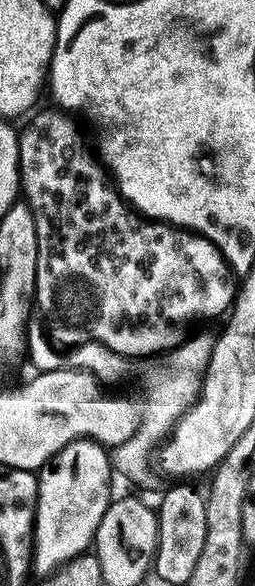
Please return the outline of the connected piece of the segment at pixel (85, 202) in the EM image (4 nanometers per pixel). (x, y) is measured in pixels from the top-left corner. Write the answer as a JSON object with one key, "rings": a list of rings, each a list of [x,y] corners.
{"rings":[[[38,110],[32,116],[34,119],[25,128],[22,126],[19,131],[21,191],[29,207],[33,210],[35,233],[39,237],[35,303],[39,311],[42,311],[49,318],[50,324],[48,323],[48,326],[51,328],[52,338],[58,344],[69,342],[69,344],[72,344],[74,342],[73,331],[81,331],[80,338],[82,340],[102,343],[107,349],[111,349],[115,353],[124,355],[133,361],[136,361],[140,355],[157,357],[164,352],[169,352],[173,348],[180,347],[183,342],[180,323],[187,323],[191,319],[207,319],[211,315],[223,314],[222,316],[224,316],[232,308],[233,301],[236,299],[239,290],[239,283],[234,276],[233,270],[230,269],[228,261],[221,255],[221,250],[209,239],[205,239],[202,235],[194,235],[192,231],[174,227],[172,223],[146,219],[138,212],[132,210],[129,204],[111,186],[110,180],[107,178],[102,164],[95,158],[94,152],[90,148],[90,152],[85,148],[85,143],[81,140],[81,135],[77,132],[76,125],[72,123],[74,120],[60,110],[52,110]]]}

